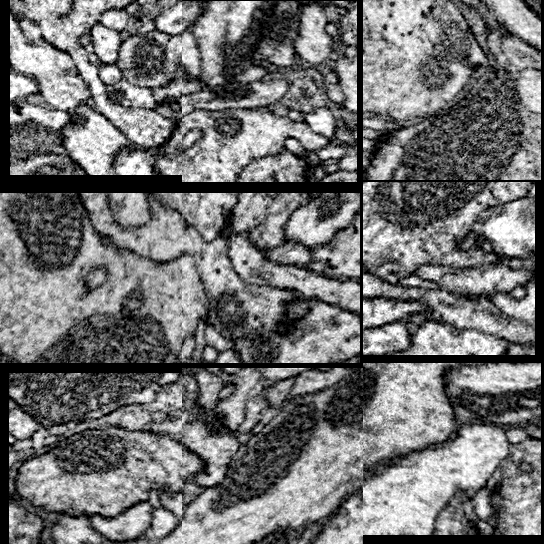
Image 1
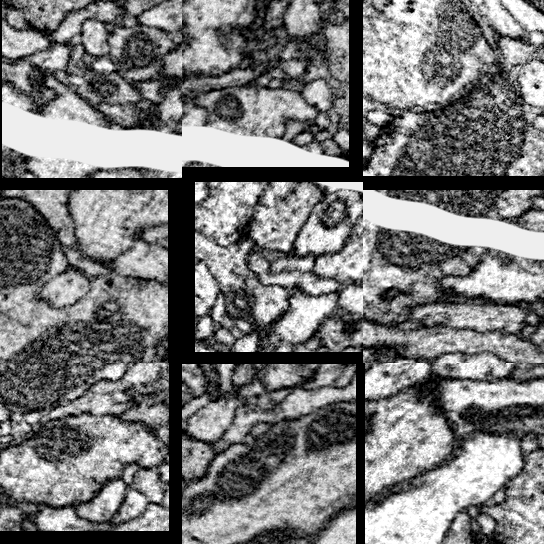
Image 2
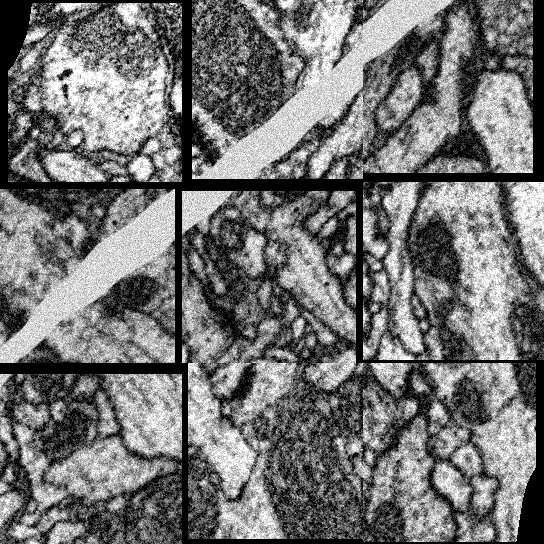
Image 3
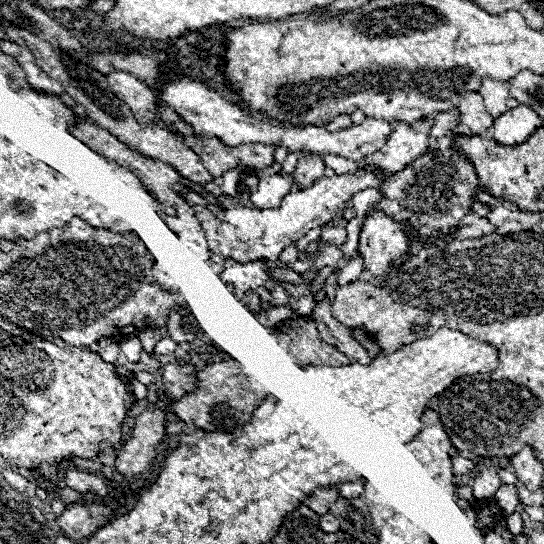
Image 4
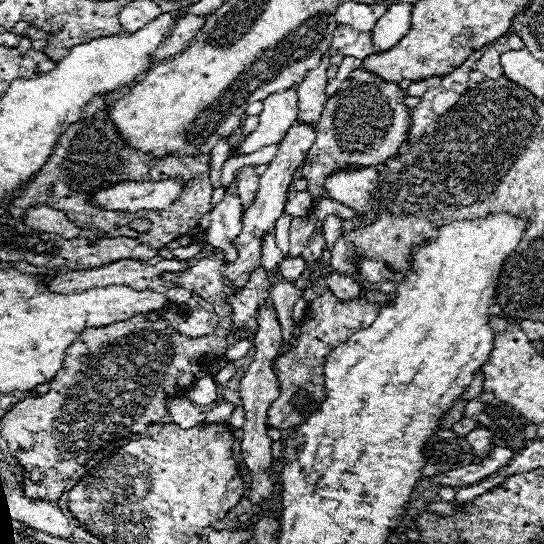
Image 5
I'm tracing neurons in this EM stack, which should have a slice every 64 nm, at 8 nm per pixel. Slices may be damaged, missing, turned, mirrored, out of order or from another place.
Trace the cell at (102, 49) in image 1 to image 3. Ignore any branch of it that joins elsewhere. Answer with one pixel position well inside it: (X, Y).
(29, 414)

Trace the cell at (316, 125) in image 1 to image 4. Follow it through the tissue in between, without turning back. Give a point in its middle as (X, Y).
(139, 391)

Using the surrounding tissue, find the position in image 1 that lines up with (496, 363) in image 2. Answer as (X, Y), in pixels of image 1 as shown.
(478, 350)

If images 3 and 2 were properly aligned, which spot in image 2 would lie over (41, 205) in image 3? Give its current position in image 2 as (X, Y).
(265, 24)

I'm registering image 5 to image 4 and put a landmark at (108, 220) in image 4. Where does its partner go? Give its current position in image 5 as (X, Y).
(110, 312)

